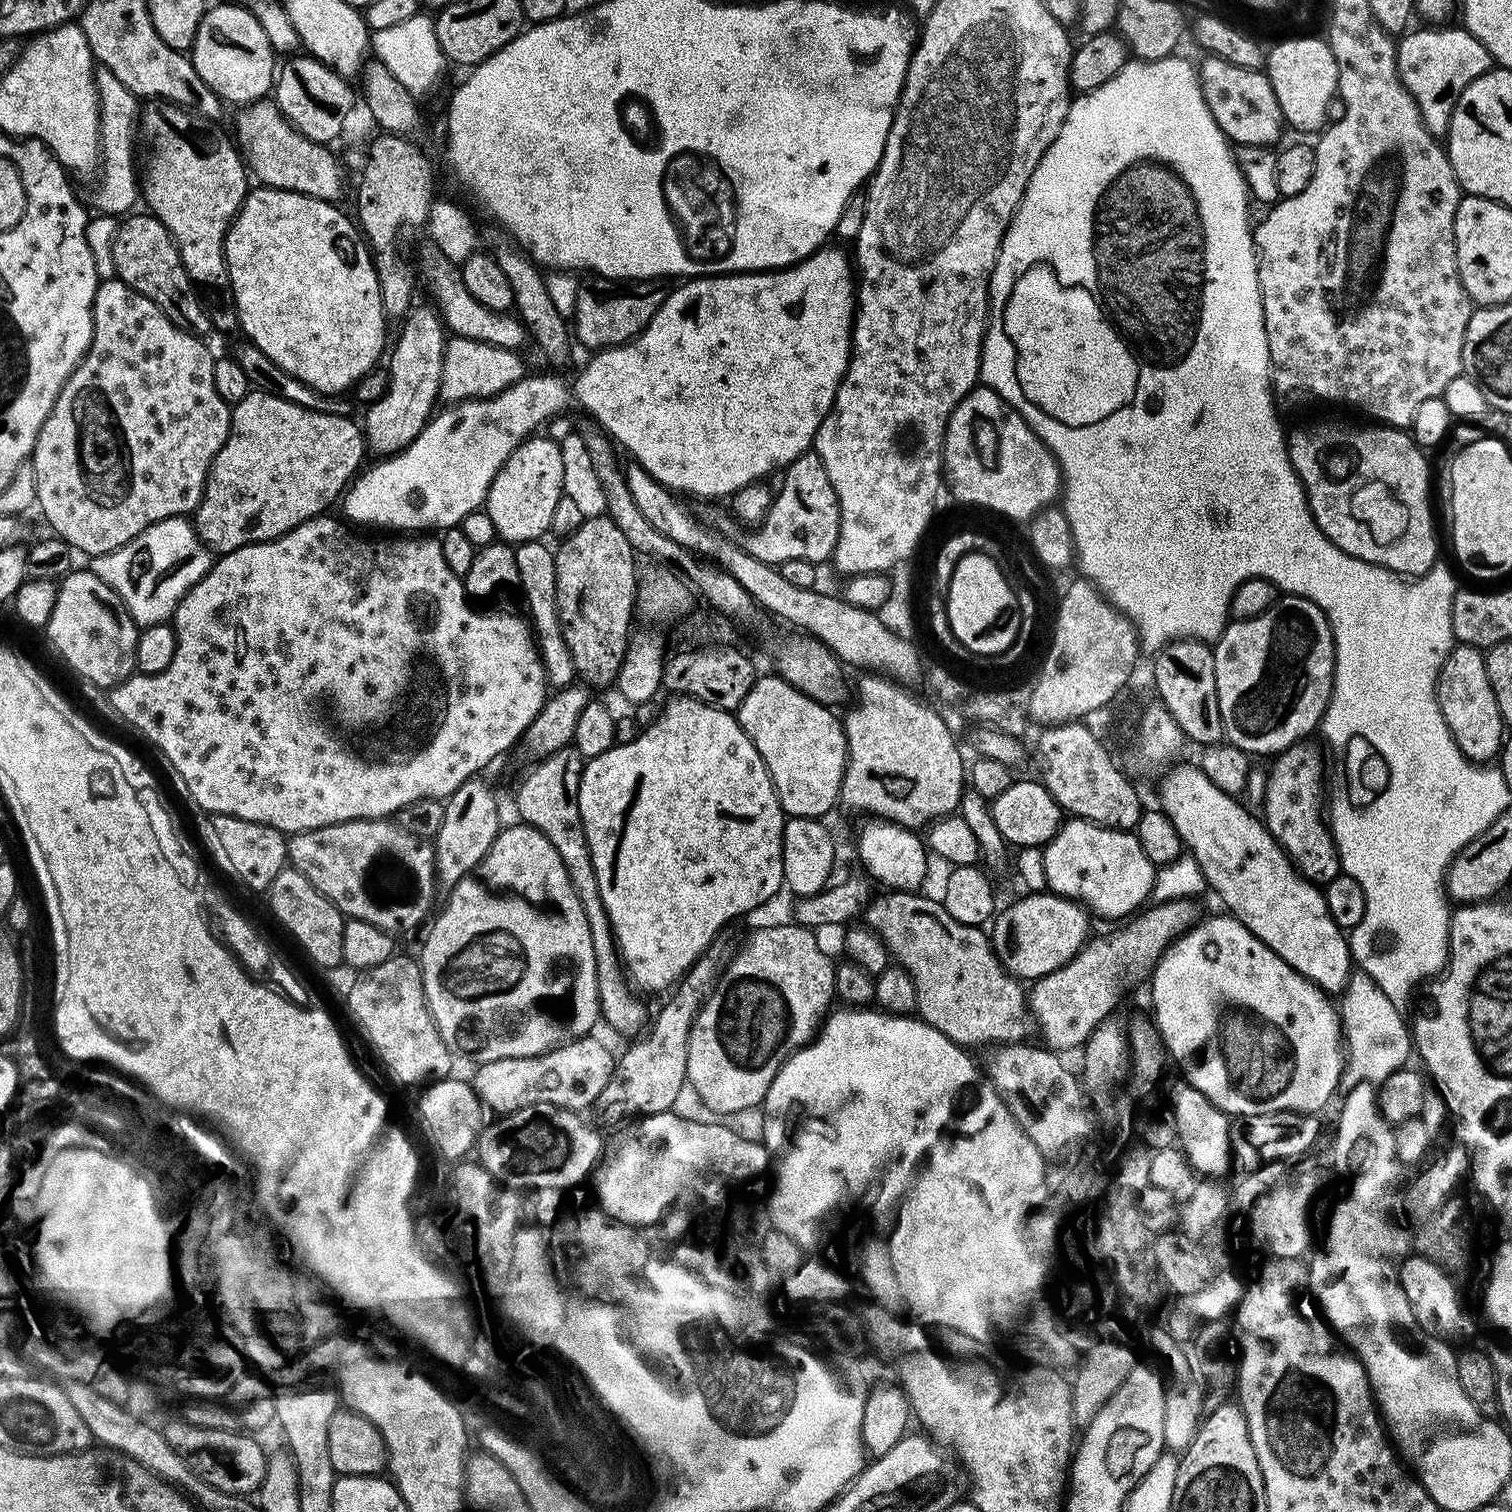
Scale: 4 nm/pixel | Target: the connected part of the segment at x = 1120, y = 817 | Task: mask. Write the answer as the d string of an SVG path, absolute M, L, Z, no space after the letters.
M1084 722L1070 724L1053 724L1045 727L1040 736L1040 760L1044 763L1042 783L1048 788L1060 807L1069 817L1088 820L1106 828L1131 832L1138 826L1138 818L1146 811L1140 805L1140 796L1131 779L1122 771L1121 765L1112 761L1099 735L1093 732Z

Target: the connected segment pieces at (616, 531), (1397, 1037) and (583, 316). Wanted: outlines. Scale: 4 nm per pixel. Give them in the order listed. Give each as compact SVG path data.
M607 514L598 517L590 517L585 519L578 530L574 530L572 535L567 537L563 541L564 544L561 546L560 550L555 553L556 558L556 572L557 572L557 600L556 600L556 613L560 617L560 630L562 638L565 639L566 647L570 652L570 658L573 659L573 670L575 675L579 677L585 685L591 686L593 689L600 688L603 684L611 685L617 674L619 674L619 667L623 664L624 652L627 651L630 633L628 631L632 628L632 616L634 618L634 609L637 607L637 591L638 591L638 581L636 582L636 564L632 561L634 558L633 548L630 546L630 542L626 540L622 531L618 528L611 517Z
M1353 971L1344 991L1339 993L1338 1011L1346 1047L1344 1073L1340 1075L1340 1088L1345 1093L1359 1084L1383 1085L1385 1080L1409 1063L1408 1055L1414 1052L1409 1021L1404 1021L1405 1013L1386 998L1386 993L1378 987L1374 978L1370 978L1370 974Z
M596 278L577 290L577 304L574 315L574 336L581 340L591 350L617 348L619 344L626 344L637 336L650 318L662 306L662 302L670 291L667 283L659 279L642 280L639 282L621 282Z

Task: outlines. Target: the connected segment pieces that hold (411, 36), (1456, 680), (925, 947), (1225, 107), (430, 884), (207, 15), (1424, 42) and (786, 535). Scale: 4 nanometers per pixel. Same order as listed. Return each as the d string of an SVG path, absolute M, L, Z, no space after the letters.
M419 12L400 24L375 30L369 37L373 57L416 98L428 93L448 67L448 59L438 44L435 21L431 15L426 15Z
M1457 643L1440 671L1436 680L1436 701L1442 710L1442 718L1454 738L1454 742L1462 750L1466 759L1473 762L1492 762L1499 757L1501 745L1506 737L1506 725L1498 710L1498 702L1494 698L1494 686L1490 686L1490 674L1486 674L1485 653L1469 644Z
M888 890L883 894L885 896L876 894L871 897L862 912L862 920L882 937L889 957L907 970L914 980L919 1019L968 1050L973 1050L979 1044L992 1046L997 1042L1024 1042L1031 1037L1028 1035L1034 1032L1034 1019L1029 1011L1025 985L1000 963L989 933L983 927L950 918L939 899L920 896L919 891Z
M1211 54L1198 64L1198 79L1206 106L1216 125L1233 145L1253 144L1262 147L1275 145L1280 131L1285 131L1284 115L1278 106L1272 84L1263 71L1243 68Z
M388 818L378 820L351 820L350 822L331 824L325 828L310 830L312 836L308 836L305 832L295 833L295 835L288 840L288 858L291 867L300 871L345 917L370 923L371 926L377 927L378 930L389 934L397 934L396 932L412 932L424 919L426 919L425 921L429 919L428 911L432 908L432 899L436 896L438 881L436 878L436 854L433 845L429 843L425 837L417 836L415 831L408 829L407 832L402 825L391 824L392 822L393 821Z
M243 3L216 4L213 8L211 5L205 11L202 22L198 22L190 59L196 79L202 81L207 91L217 97L229 96L239 102L251 102L267 97L273 91L277 57L266 31Z
M1463 26L1422 27L1417 32L1409 31L1399 37L1396 44L1396 75L1404 84L1404 89L1416 100L1416 109L1424 119L1425 129L1433 137L1440 138L1448 131L1452 111L1462 90L1466 90L1474 78L1486 74L1494 61L1486 46Z
M812 450L787 465L784 474L780 492L778 488L773 495L772 505L764 520L742 541L743 550L762 563L773 566L790 562L791 559L804 559L820 566L836 549L840 533L840 507L834 486L830 486L830 478L826 478L826 466L822 466Z

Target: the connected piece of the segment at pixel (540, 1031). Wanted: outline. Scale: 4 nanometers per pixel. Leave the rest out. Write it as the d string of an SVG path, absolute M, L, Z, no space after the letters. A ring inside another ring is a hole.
M516 822L513 828L505 827L496 835L490 850L480 860L477 868L473 868L467 876L447 893L448 901L436 921L431 921L432 929L420 948L418 963L424 997L428 1003L430 1014L438 1026L438 1034L442 1034L442 1042L446 1042L449 1052L457 1057L465 1056L468 1060L476 1060L477 1065L494 1062L498 1058L530 1058L541 1056L550 1050L560 1048L572 1040L580 1040L593 1031L596 1020L601 1019L600 999L598 998L598 978L594 962L594 942L590 942L590 926L586 914L582 910L582 902L578 902L578 894L574 894L574 886L566 874L566 866L562 866L562 858L558 858L558 850L546 842L546 838L529 824Z

